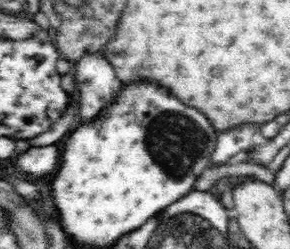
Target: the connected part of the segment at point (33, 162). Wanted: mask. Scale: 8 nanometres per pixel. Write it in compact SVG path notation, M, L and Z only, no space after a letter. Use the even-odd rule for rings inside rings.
M51 144L48 147L30 147L18 161L16 161L16 169L36 175L36 177L50 177L56 175L56 171L60 167L60 149L56 145ZM50 149L54 153L54 159L50 161Z

